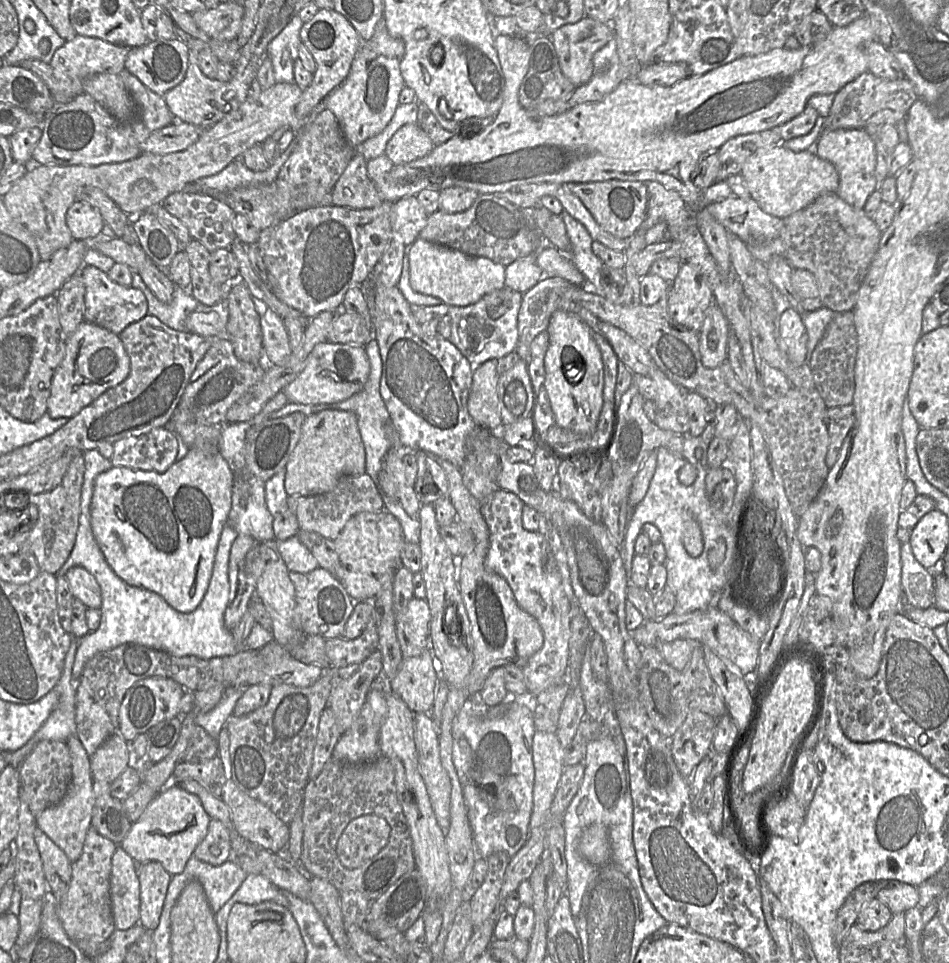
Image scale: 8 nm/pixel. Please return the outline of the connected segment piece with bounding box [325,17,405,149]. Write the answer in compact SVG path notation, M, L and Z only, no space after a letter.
M383 17L373 36L362 42L346 80L326 97L327 110L336 116L343 136L353 148L381 133L391 121L405 86L400 72L403 55L403 42L389 34Z

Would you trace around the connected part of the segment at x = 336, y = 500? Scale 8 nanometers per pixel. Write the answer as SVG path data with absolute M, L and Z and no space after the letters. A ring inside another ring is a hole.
M367 474L342 476L333 490L313 496L288 496L287 507L295 515L299 530L315 532L334 541L347 521L361 512L380 512L384 502L373 479Z

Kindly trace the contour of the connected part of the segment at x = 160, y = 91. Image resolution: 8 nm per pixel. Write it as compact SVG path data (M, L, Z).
M180 39L147 41L141 47L130 48L124 68L137 77L147 88L161 97L177 86L187 71L189 49Z

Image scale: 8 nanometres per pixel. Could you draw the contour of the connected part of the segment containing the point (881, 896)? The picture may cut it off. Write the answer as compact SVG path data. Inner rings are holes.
M896 881L878 882L877 898L894 913L905 913L918 906L919 893L917 887Z

